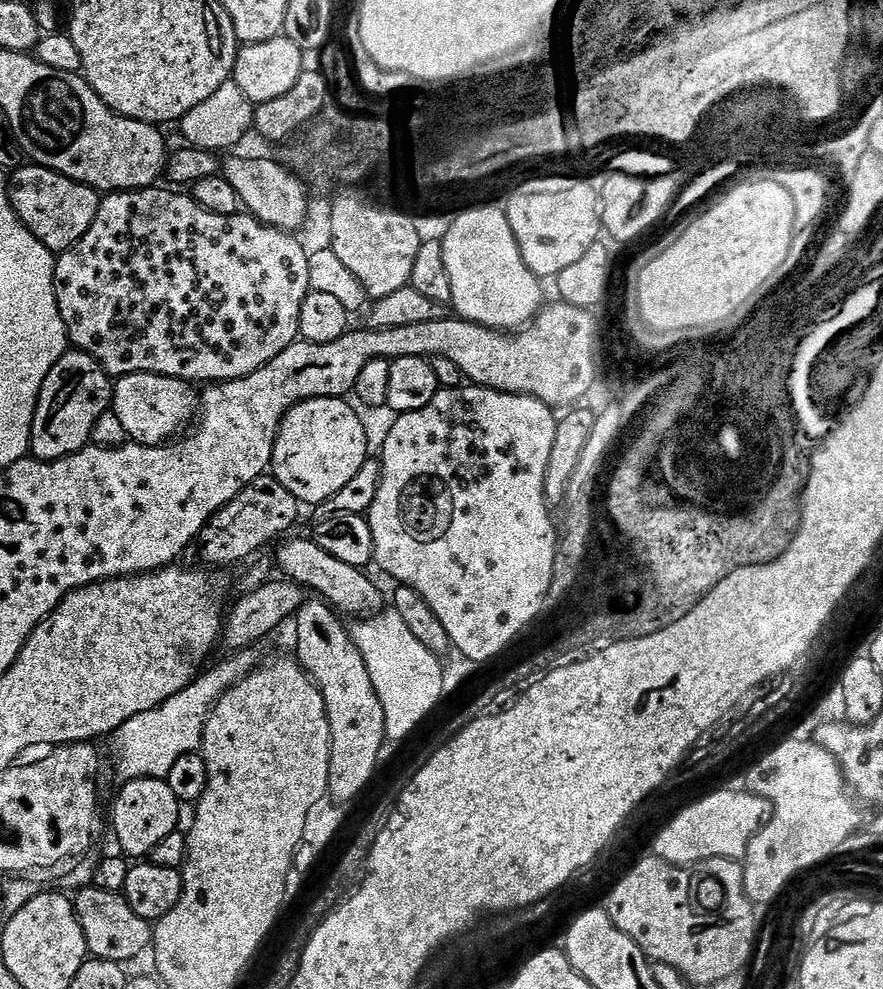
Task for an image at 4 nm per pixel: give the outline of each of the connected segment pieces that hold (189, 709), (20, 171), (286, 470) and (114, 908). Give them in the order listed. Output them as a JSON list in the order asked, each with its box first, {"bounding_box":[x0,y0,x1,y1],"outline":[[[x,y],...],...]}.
[{"bounding_box":[110,647,257,782],"outline":[[[250,647],[225,655],[221,664],[213,663],[190,686],[186,686],[186,690],[174,694],[174,698],[166,698],[166,702],[154,706],[154,710],[146,710],[130,718],[117,732],[112,733],[110,743],[112,756],[116,759],[116,772],[121,776],[119,779],[124,782],[142,778],[167,780],[178,758],[191,752],[200,752],[212,707],[220,701],[221,696],[257,668],[256,651],[255,647]]]},{"bounding_box":[8,166,101,254],"outline":[[[21,166],[11,173],[8,197],[18,218],[54,254],[72,248],[90,230],[100,209],[101,193],[95,188],[74,182],[49,168]]]},{"bounding_box":[270,396,370,505],"outline":[[[315,396],[313,400],[295,404],[280,424],[270,472],[301,505],[327,503],[362,470],[370,458],[368,432],[348,402],[339,396]]]},{"bounding_box":[74,887,154,964],"outline":[[[94,887],[81,888],[75,893],[74,907],[76,917],[86,936],[89,957],[98,960],[109,960],[115,964],[124,964],[154,944],[154,928],[149,921],[138,918],[134,910],[125,902],[119,892],[107,892]]]}]

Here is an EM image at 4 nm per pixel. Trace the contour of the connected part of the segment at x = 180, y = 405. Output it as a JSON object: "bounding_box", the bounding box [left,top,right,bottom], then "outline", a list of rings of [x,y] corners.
{"bounding_box":[111,372,197,446],"outline":[[[149,372],[126,374],[115,381],[111,411],[116,413],[118,422],[122,422],[122,430],[126,430],[129,441],[145,446],[160,446],[169,438],[175,437],[181,431],[179,428],[191,416],[193,419],[197,411],[197,393],[192,393],[188,388],[191,387],[187,380]]]}

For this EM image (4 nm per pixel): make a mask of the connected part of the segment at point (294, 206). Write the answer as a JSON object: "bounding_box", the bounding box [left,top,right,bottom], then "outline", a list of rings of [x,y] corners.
{"bounding_box":[222,156,308,233],"outline":[[[232,156],[222,164],[222,175],[230,186],[234,186],[236,199],[244,204],[249,213],[257,220],[272,228],[295,233],[296,228],[304,224],[308,216],[308,192],[304,189],[305,181],[294,172],[289,172],[279,159],[255,160],[252,156]]]}

